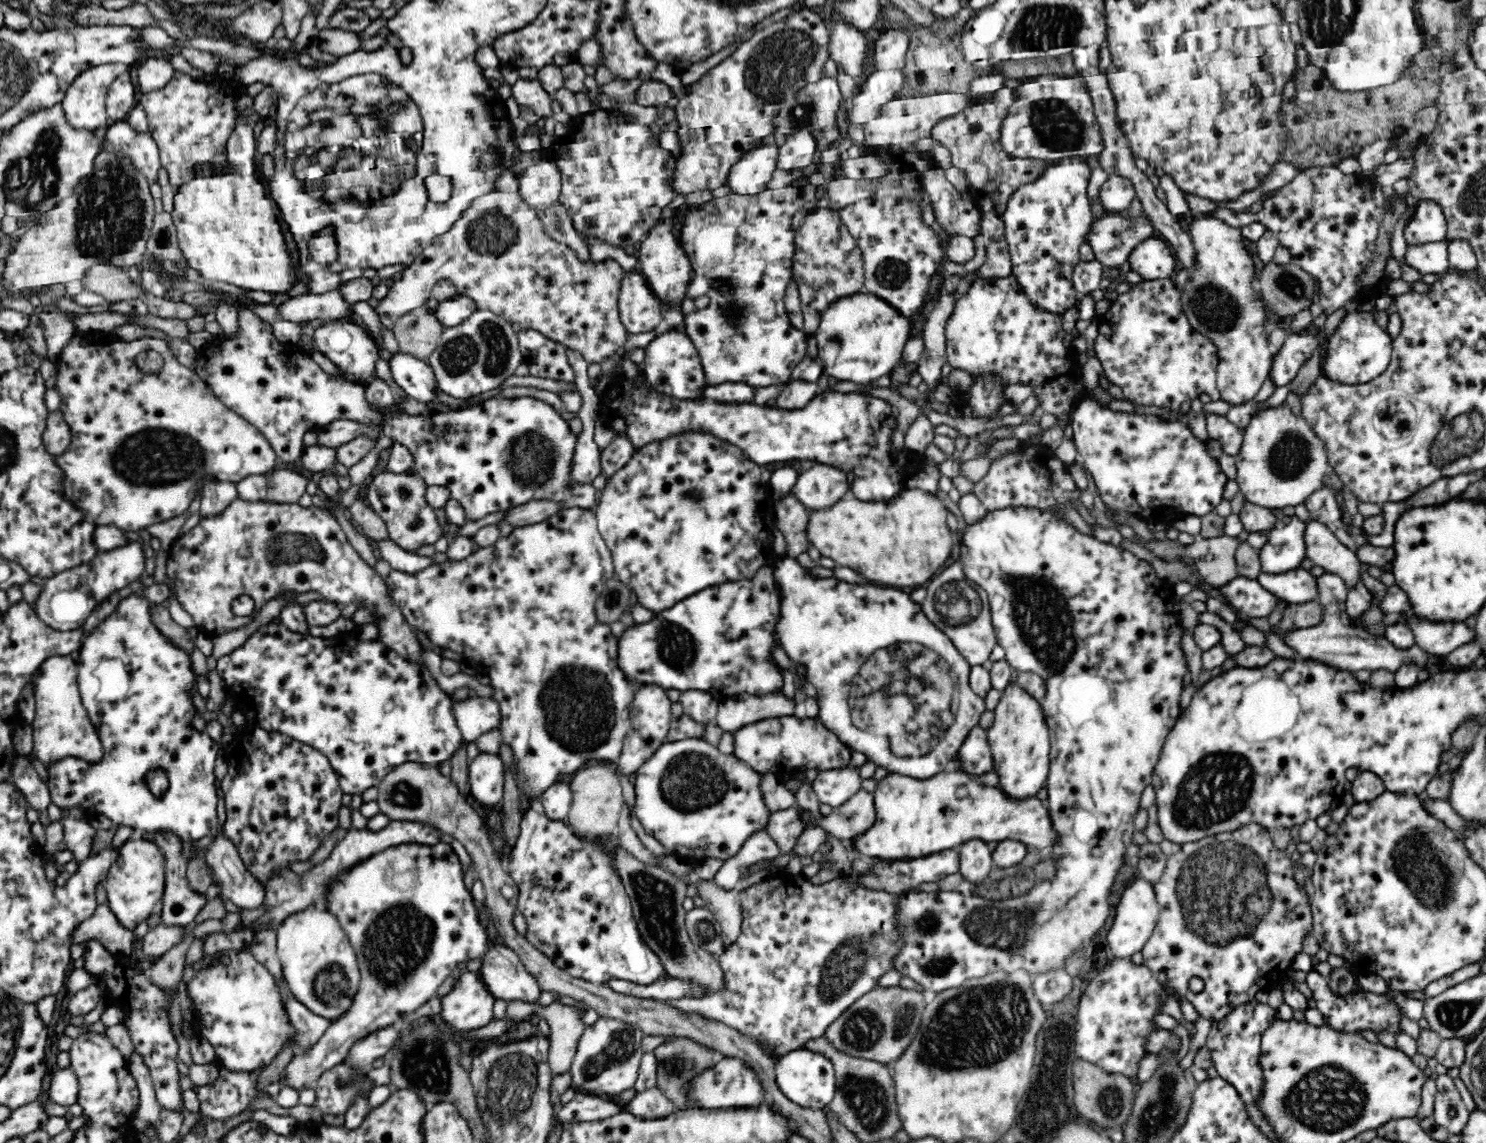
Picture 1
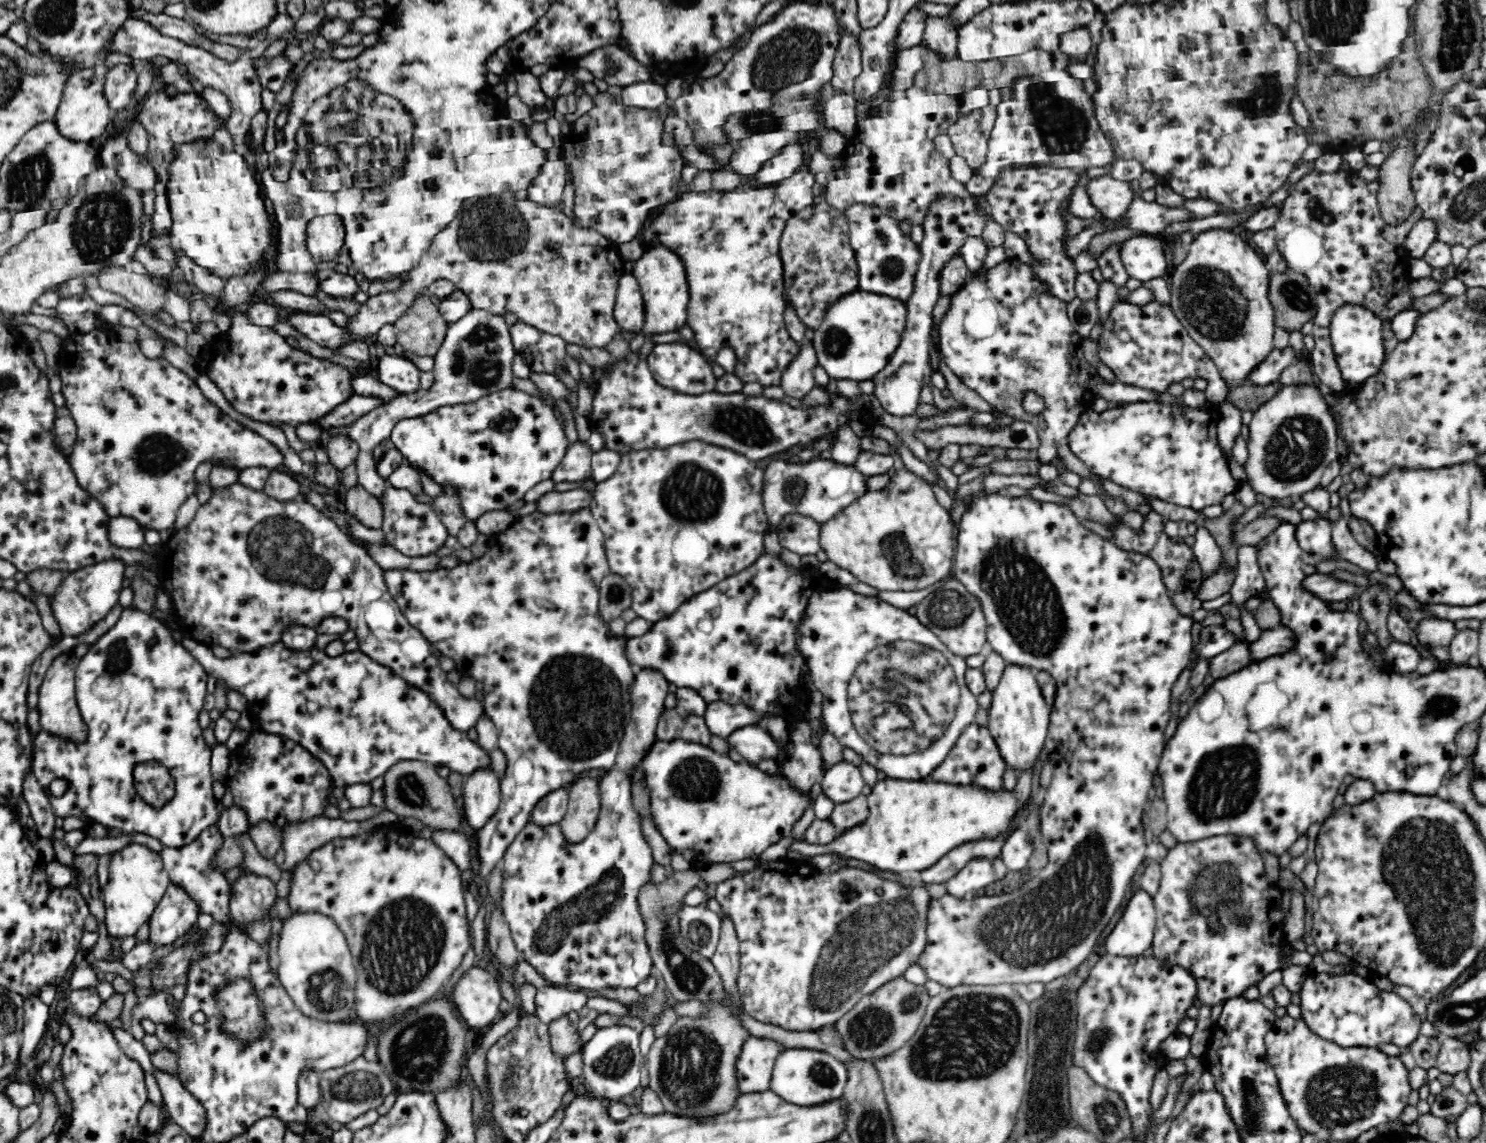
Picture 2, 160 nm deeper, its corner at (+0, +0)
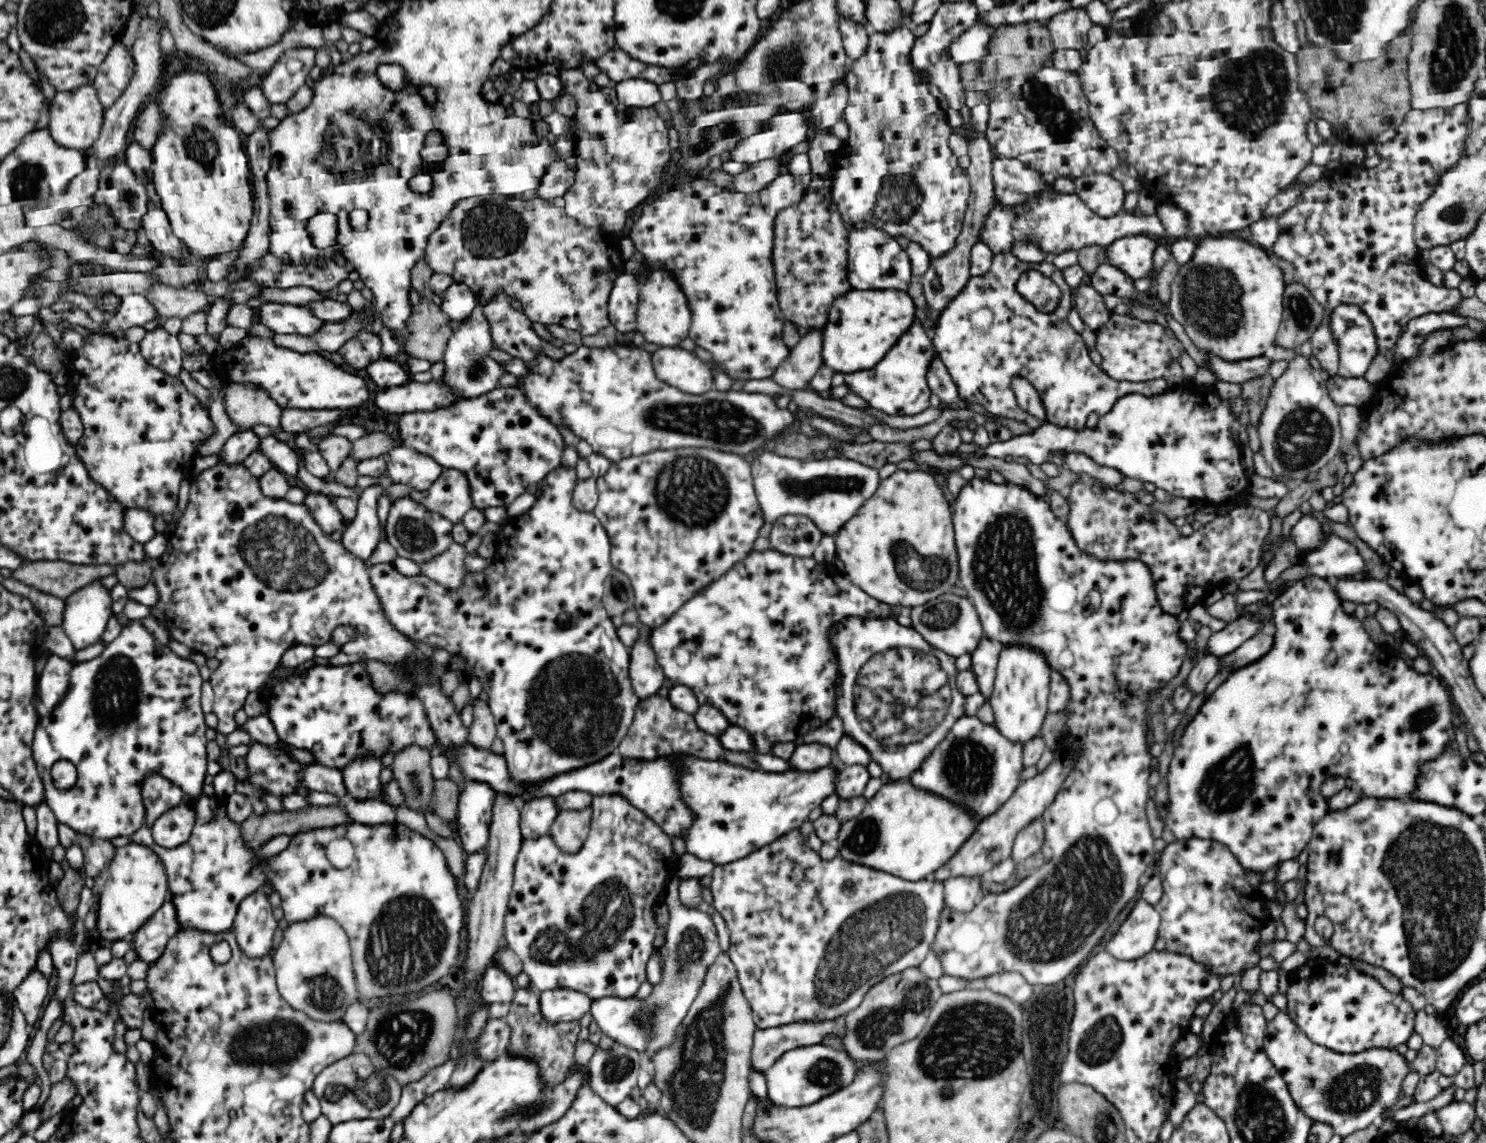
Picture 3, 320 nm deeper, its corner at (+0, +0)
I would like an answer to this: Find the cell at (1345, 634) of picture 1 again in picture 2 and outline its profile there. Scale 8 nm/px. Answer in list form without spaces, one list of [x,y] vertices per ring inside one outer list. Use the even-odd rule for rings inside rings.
[[[1284,625],[1262,630],[1262,634],[1254,642],[1248,642],[1248,657],[1252,657],[1256,662],[1269,656],[1276,656],[1278,653],[1288,652],[1292,642],[1294,635]]]

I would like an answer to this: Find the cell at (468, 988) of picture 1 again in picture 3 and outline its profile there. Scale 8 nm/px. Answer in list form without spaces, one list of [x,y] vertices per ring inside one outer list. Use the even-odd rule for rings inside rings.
[[[494,964],[486,969],[486,974],[482,978],[481,998],[487,1004],[496,1004],[496,1002],[512,1002],[516,988],[512,976]]]

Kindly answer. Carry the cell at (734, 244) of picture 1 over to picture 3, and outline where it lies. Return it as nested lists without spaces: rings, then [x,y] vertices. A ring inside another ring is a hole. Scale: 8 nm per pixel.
[[[790,173],[778,175],[772,182],[766,184],[766,188],[744,194],[741,192],[732,192],[728,188],[722,188],[714,185],[708,179],[696,178],[688,184],[682,184],[678,189],[670,189],[668,192],[655,197],[654,201],[646,202],[643,206],[642,216],[634,222],[634,226],[630,228],[629,238],[633,240],[636,251],[643,260],[639,263],[632,263],[629,270],[632,271],[636,278],[642,282],[652,271],[666,271],[673,276],[674,280],[678,282],[680,289],[684,292],[688,300],[688,306],[691,312],[691,325],[689,328],[689,337],[704,350],[710,352],[714,356],[716,368],[726,373],[731,379],[738,380],[762,380],[762,378],[771,378],[789,356],[789,349],[782,341],[783,328],[785,325],[785,318],[782,314],[777,294],[777,285],[775,282],[774,272],[772,272],[772,250],[774,245],[774,220],[778,215],[778,210],[782,210],[785,206],[798,204],[808,190],[812,177],[811,173],[803,175],[790,175]]]

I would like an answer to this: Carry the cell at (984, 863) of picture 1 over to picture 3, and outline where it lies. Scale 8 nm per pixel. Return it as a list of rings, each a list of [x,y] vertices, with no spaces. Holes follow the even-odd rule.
[[[959,876],[943,881],[944,907],[954,913],[969,913],[982,897],[980,878]]]

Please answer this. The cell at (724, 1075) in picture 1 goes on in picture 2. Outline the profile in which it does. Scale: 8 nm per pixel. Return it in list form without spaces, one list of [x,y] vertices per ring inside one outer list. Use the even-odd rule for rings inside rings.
[[[750,1035],[745,1040],[736,1065],[739,1090],[743,1094],[771,1090],[774,1063],[783,1049],[782,1044],[765,1036]]]

